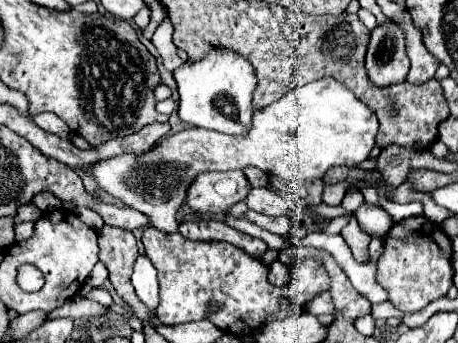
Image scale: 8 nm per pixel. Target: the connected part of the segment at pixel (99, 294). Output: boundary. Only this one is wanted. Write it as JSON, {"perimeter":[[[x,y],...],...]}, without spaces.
{"perimeter":[[[95,288],[95,290],[89,290],[89,292],[81,292],[81,298],[89,298],[89,300],[93,300],[93,302],[99,302],[101,306],[113,306],[113,298],[111,298],[111,294],[109,294],[109,290],[107,288]]]}

